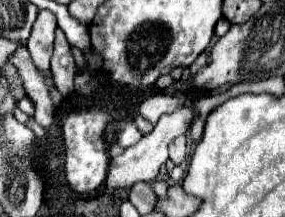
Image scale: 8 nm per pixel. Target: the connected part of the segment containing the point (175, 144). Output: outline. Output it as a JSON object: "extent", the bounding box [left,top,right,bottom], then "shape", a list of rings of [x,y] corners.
{"extent":[169,136,187,164],"shape":[[[179,136],[179,138],[175,138],[175,140],[169,144],[169,158],[171,158],[175,164],[179,164],[179,162],[185,160],[185,156],[187,156],[185,136]]]}

